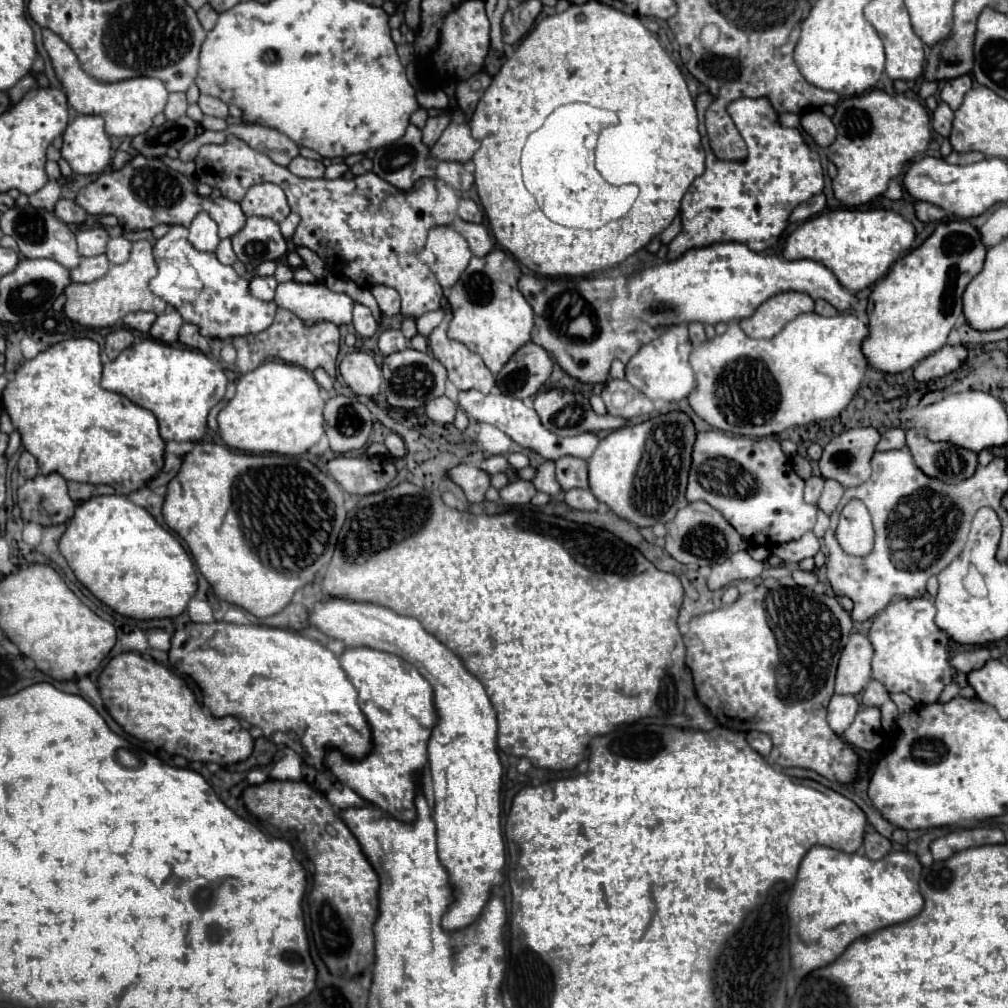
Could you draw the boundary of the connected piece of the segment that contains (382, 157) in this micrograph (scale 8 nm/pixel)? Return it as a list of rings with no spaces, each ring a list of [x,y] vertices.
[[[410,125],[402,139],[380,147],[372,161],[372,171],[402,191],[412,189],[418,179],[432,175],[436,167],[436,159],[422,143],[422,131],[416,125]]]

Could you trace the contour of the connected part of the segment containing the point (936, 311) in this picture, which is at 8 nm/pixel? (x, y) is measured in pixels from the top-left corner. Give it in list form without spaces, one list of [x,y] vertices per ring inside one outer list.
[[[948,221],[948,223],[940,223],[940,225],[934,229],[934,233],[932,233],[920,247],[916,247],[910,255],[904,255],[902,259],[898,259],[898,261],[894,263],[894,267],[890,269],[890,273],[884,277],[884,281],[878,281],[878,283],[874,285],[874,289],[872,289],[870,297],[868,297],[868,309],[866,309],[866,313],[868,313],[868,319],[870,319],[870,323],[868,323],[870,335],[868,335],[868,339],[864,339],[864,345],[862,345],[862,351],[864,351],[866,359],[868,359],[868,365],[874,367],[874,369],[878,369],[878,371],[882,371],[882,373],[902,373],[902,371],[914,367],[914,365],[916,365],[918,361],[922,361],[926,355],[932,355],[934,351],[938,351],[940,347],[944,347],[950,329],[954,327],[956,319],[962,315],[962,293],[964,293],[966,285],[982,271],[982,267],[984,267],[984,257],[986,257],[986,245],[982,243],[982,235],[978,233],[978,229],[976,229],[972,223],[968,223],[968,221]]]

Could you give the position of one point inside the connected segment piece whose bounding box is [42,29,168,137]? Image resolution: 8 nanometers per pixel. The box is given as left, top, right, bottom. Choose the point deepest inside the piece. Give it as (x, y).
(128, 107)

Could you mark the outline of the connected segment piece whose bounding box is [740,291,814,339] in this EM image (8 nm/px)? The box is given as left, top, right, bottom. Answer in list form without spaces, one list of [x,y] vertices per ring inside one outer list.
[[[780,293],[762,303],[756,313],[740,321],[740,329],[752,339],[772,339],[794,317],[814,311],[814,301],[806,293]]]

